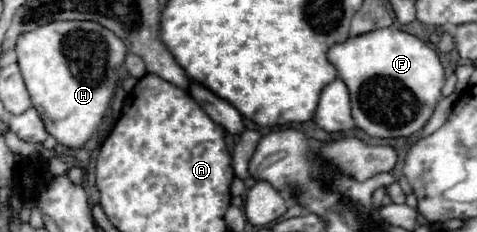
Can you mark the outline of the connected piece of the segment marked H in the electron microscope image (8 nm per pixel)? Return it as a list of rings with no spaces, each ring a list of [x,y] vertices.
[[[54,21],[22,33],[16,43],[18,65],[46,131],[64,147],[80,149],[100,129],[126,57],[126,45],[94,21]]]

